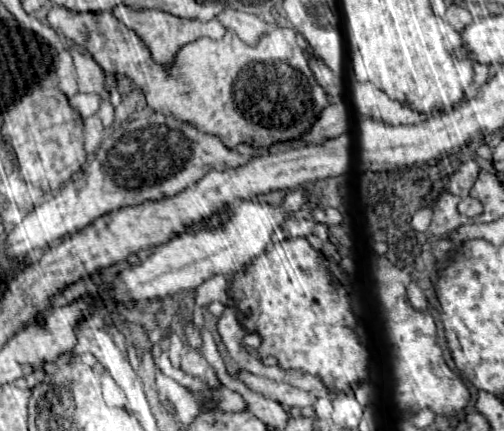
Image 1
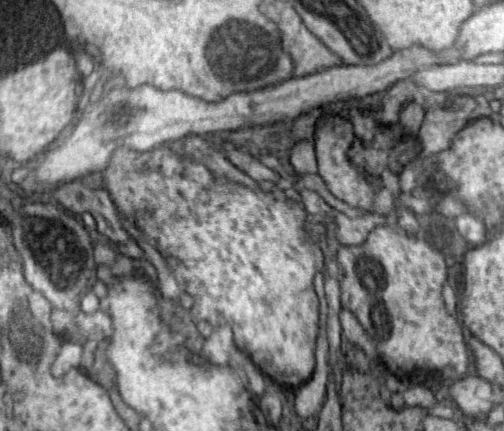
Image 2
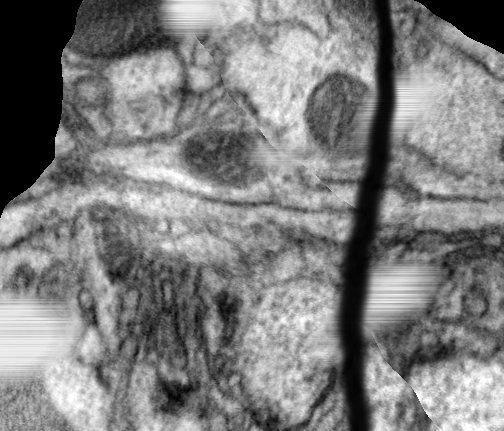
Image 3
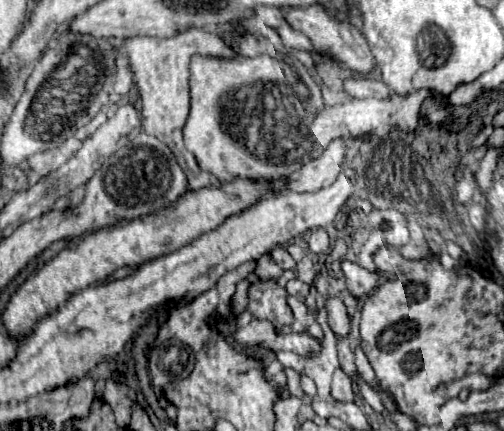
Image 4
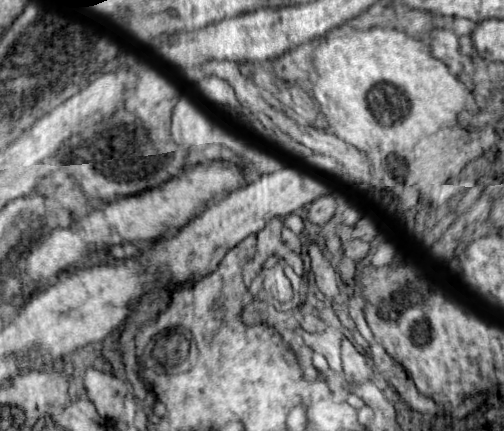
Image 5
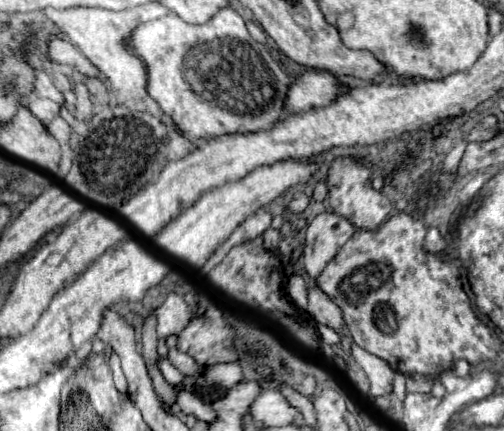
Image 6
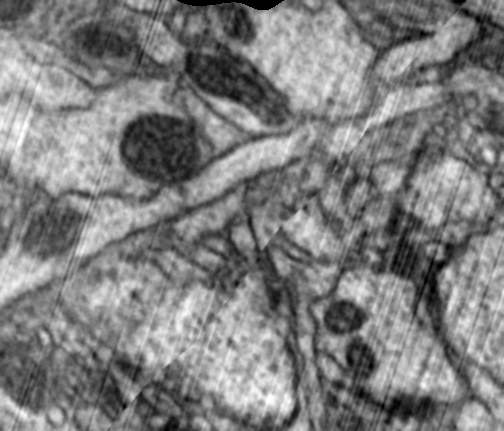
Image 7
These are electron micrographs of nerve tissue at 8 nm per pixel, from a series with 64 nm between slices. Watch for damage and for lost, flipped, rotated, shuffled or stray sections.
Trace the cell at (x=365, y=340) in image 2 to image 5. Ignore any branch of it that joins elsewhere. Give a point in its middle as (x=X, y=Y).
(x=325, y=277)

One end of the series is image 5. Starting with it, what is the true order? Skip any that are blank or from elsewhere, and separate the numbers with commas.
5, 4, 6, 1, 3, 7, 2

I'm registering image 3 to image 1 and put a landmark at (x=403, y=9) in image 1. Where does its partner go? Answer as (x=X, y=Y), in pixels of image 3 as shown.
(x=482, y=99)

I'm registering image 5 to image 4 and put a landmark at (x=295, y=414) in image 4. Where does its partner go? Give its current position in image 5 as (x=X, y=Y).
(x=309, y=393)

